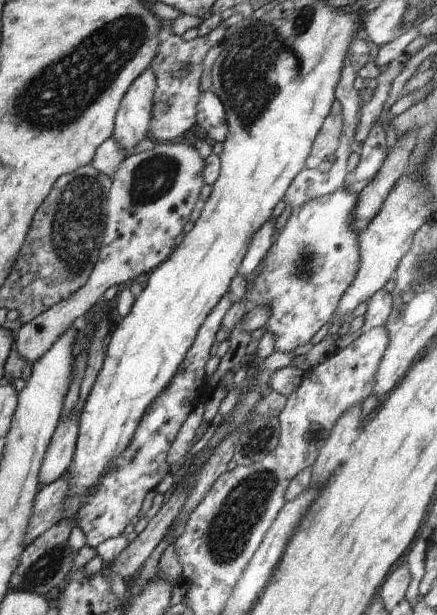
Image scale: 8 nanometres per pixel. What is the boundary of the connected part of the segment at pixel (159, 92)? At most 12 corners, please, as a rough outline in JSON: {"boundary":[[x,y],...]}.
{"boundary":[[229,27],[191,41],[171,34],[151,64],[149,138],[169,143],[197,124],[209,50]]}

